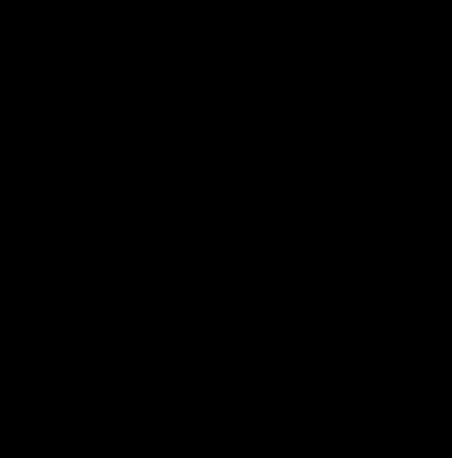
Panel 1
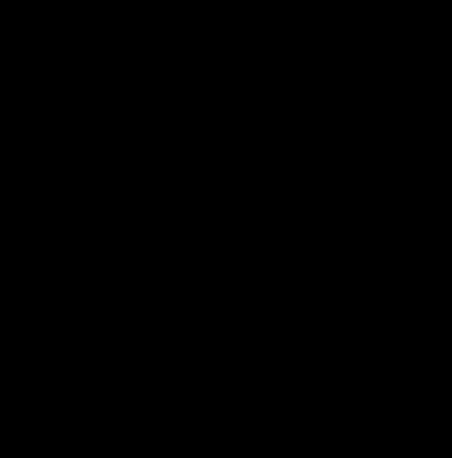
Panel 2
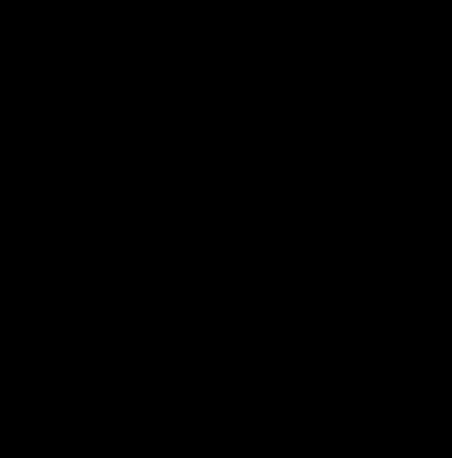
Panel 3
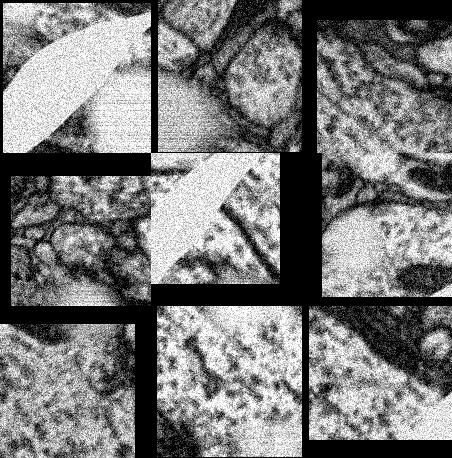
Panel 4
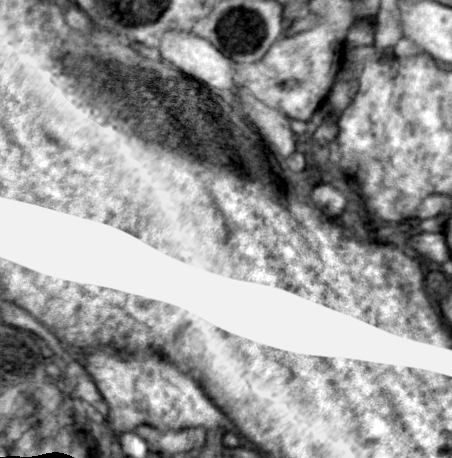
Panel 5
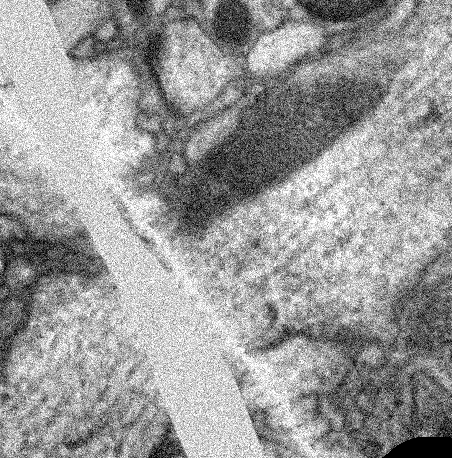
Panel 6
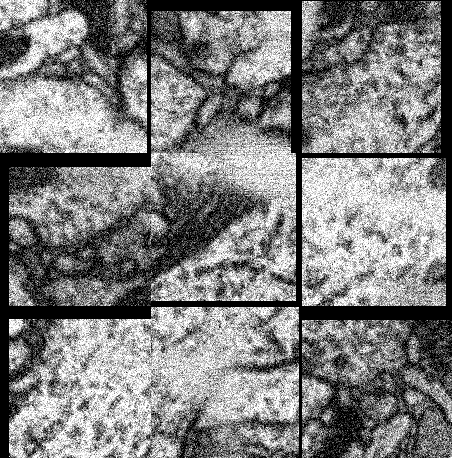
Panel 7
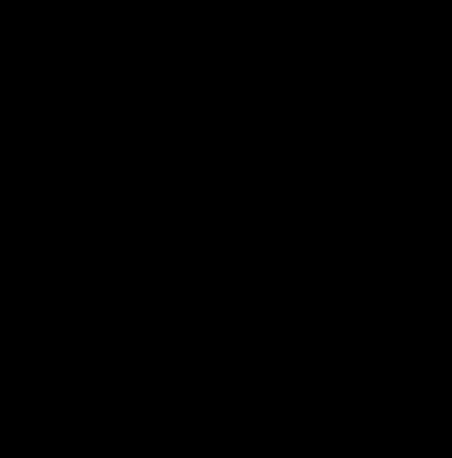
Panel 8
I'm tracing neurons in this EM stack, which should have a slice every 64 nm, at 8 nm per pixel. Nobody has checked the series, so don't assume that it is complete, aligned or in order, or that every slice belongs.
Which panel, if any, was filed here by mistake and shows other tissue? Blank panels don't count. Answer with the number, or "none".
none

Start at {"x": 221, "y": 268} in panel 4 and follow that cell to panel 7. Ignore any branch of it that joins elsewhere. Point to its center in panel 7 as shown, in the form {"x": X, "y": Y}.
{"x": 220, "y": 436}

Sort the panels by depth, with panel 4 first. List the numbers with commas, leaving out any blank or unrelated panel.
4, 7, 6, 5

